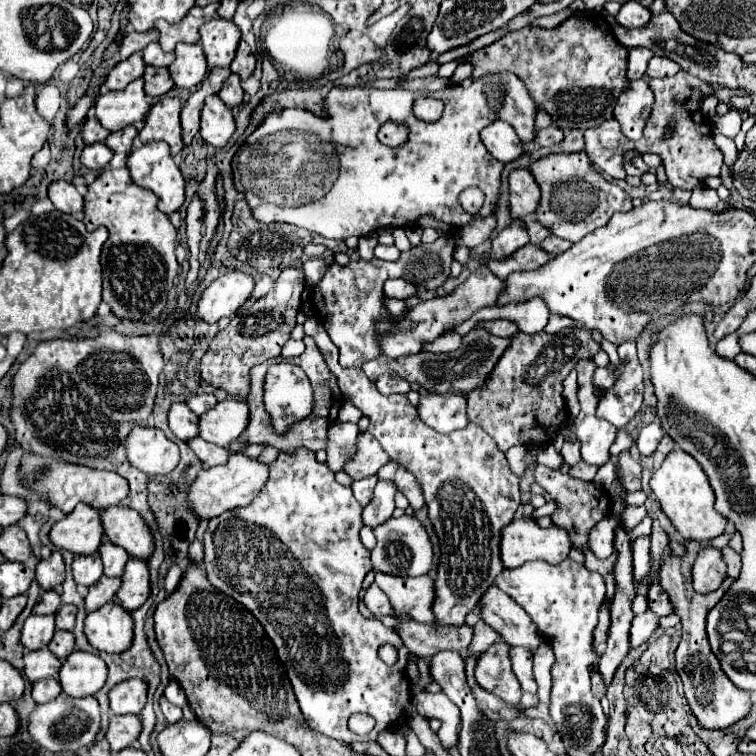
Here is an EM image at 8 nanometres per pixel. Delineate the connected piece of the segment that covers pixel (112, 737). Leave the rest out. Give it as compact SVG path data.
M119 715L119 717L109 719L105 739L109 741L111 753L117 753L133 745L139 733L141 733L141 719L137 715Z

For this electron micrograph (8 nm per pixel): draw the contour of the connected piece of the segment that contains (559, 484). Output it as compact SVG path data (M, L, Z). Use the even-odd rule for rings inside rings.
M535 465L535 481L551 495L551 499L557 503L557 511L551 515L553 523L561 529L567 531L569 539L571 539L571 545L579 551L583 551L585 555L585 567L589 571L597 571L603 575L605 583L607 583L607 601L613 599L615 595L615 575L613 575L613 567L615 567L615 561L617 561L617 551L607 557L607 559L599 559L593 555L593 551L589 549L587 541L589 541L589 531L595 527L597 521L605 519L609 515L609 509L611 509L611 501L609 501L609 495L605 491L597 491L593 483L589 481L581 481L581 479L573 479L571 475L563 475L559 471L551 471L549 467L545 465Z

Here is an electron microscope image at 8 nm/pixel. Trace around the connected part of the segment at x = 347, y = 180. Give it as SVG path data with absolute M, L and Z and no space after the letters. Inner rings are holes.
M511 73L487 75L473 81L469 87L449 85L443 91L431 93L431 97L445 103L443 117L437 123L417 121L411 111L417 93L407 89L381 91L371 87L333 87L323 105L321 125L319 115L305 109L279 109L273 119L271 113L267 113L265 121L247 137L247 143L255 143L259 135L275 135L275 131L311 131L311 135L319 135L319 139L327 139L327 143L335 147L335 155L339 155L339 177L331 183L331 191L327 191L323 199L315 199L315 203L299 203L299 207L275 207L275 203L267 203L267 199L259 199L259 195L247 191L245 201L255 219L261 223L293 223L335 241L365 237L381 227L409 227L425 213L431 213L435 219L451 227L461 227L473 219L457 199L467 187L479 187L485 193L485 203L479 209L479 215L491 215L500 195L503 164L485 151L479 131L495 119L503 119L513 125L525 143L535 139L537 107L525 83ZM487 85L499 85L505 89L499 111L493 111L487 105ZM385 121L407 123L411 129L409 141L395 149L381 145L377 131Z

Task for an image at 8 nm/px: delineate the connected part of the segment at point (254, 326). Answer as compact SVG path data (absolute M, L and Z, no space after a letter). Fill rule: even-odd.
M283 269L275 279L273 289L265 297L257 299L255 303L247 303L231 319L231 323L211 339L211 345L201 359L201 377L213 387L223 389L233 397L245 399L249 391L249 369L271 357L279 357L279 347L283 347L283 343L289 339L289 333L295 327L297 311L301 307L303 287L301 269Z

